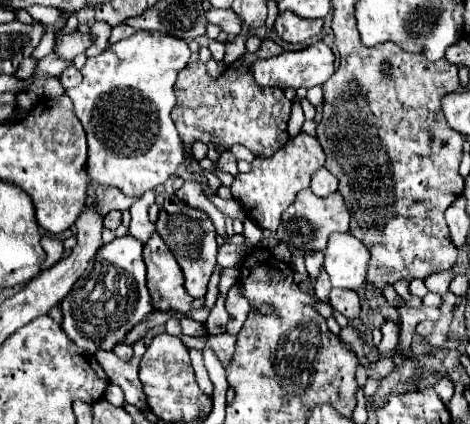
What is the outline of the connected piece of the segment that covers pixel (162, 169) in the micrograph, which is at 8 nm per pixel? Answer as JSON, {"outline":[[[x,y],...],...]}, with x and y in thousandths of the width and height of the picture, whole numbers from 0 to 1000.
{"outline":[[[298,71],[285,85],[238,104],[217,127],[183,142],[170,165],[179,179],[174,198],[157,212],[140,212],[140,222],[153,231],[157,264],[187,325],[183,406],[200,434],[243,439],[268,462],[302,462],[311,448],[349,434],[379,401],[379,392],[396,382],[387,363],[387,330],[362,264],[374,250],[374,179],[400,151],[404,127],[400,104],[383,90],[353,90],[353,80],[328,80],[328,71]]]}

